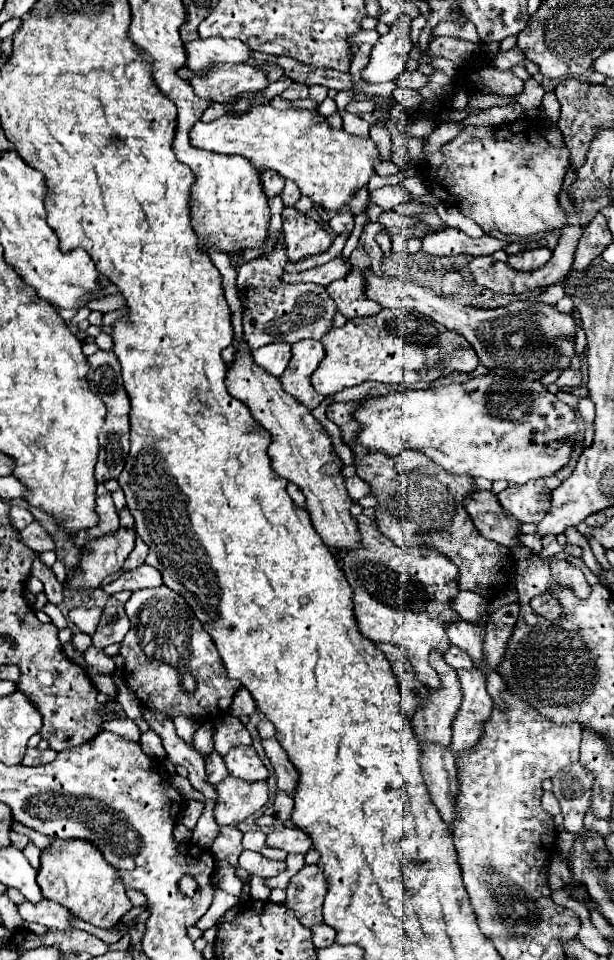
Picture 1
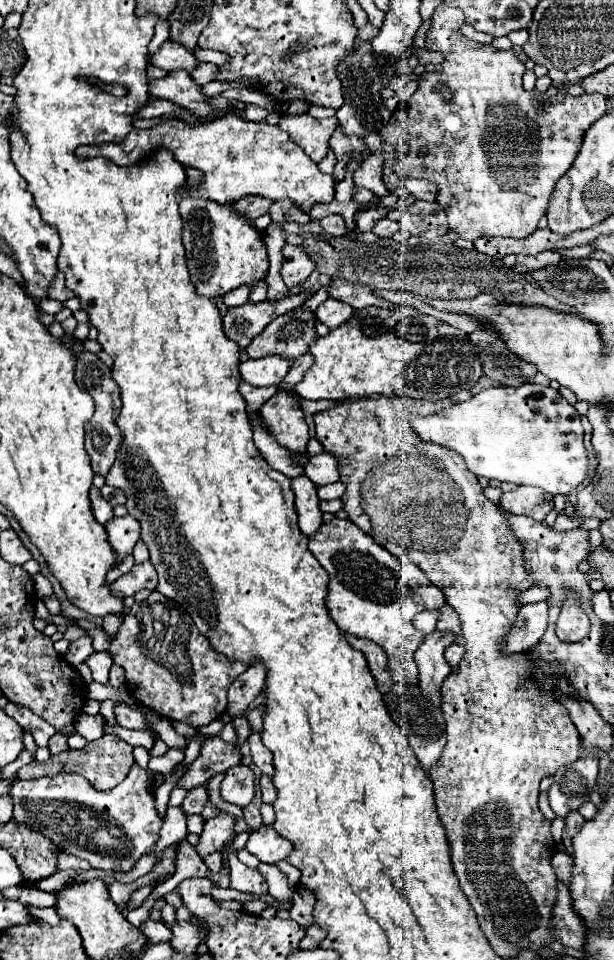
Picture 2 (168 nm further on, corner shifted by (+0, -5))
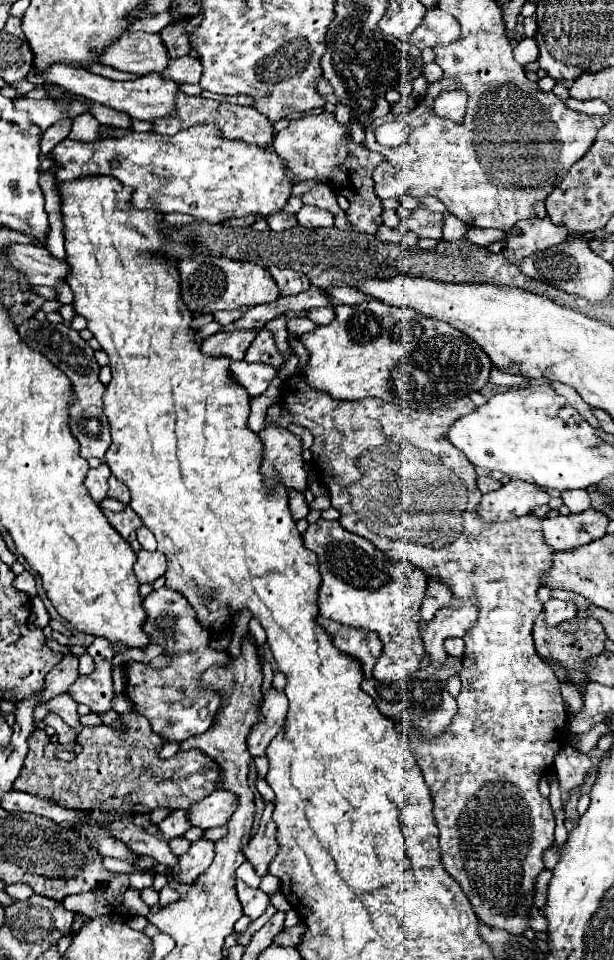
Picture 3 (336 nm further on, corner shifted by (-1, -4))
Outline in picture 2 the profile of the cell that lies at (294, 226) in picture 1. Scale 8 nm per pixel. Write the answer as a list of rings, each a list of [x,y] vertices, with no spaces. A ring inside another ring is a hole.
[[[286,244],[282,248],[284,254],[284,264],[282,264],[282,280],[288,288],[300,286],[316,268],[314,260],[310,258],[308,250],[304,246],[296,246],[296,244]]]

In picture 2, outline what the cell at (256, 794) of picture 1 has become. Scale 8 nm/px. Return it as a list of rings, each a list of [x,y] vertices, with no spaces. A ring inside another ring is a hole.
[[[218,812],[216,816],[208,818],[204,824],[204,832],[200,834],[200,844],[196,846],[198,854],[204,858],[210,852],[220,850],[226,840],[230,840],[236,832],[234,832],[234,824],[236,824],[236,816],[230,812]]]

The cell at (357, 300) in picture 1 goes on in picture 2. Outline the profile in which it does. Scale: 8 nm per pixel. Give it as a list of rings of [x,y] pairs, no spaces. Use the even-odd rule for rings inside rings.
[[[326,298],[318,310],[316,310],[318,318],[322,324],[326,324],[328,328],[336,328],[344,322],[348,322],[348,318],[352,318],[356,314],[356,308],[344,304],[344,302],[338,302],[334,298]]]

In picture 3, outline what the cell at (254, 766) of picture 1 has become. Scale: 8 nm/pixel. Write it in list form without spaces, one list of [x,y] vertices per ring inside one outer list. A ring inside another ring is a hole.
[[[215,789],[205,799],[197,801],[187,809],[187,819],[191,827],[199,829],[211,829],[221,827],[229,817],[233,815],[233,809],[237,809],[237,801],[233,801],[233,793],[221,793],[221,789]]]

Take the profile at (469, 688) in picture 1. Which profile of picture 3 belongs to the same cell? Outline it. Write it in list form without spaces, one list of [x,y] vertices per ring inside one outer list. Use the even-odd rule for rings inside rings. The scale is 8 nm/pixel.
[[[551,599],[545,603],[545,621],[547,625],[555,627],[563,621],[569,621],[577,615],[577,605],[573,601],[559,601],[559,599]]]

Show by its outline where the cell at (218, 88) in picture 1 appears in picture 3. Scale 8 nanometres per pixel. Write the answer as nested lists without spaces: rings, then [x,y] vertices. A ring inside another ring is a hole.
[[[53,63],[41,73],[29,73],[27,77],[29,83],[33,85],[59,85],[61,89],[85,95],[87,99],[101,103],[105,107],[111,107],[115,111],[121,111],[129,115],[131,119],[143,119],[143,121],[153,121],[157,117],[165,117],[173,111],[173,101],[177,95],[177,83],[171,79],[163,79],[159,73],[149,73],[143,77],[137,77],[135,81],[113,81],[101,75],[93,75],[85,69],[69,67],[65,63]]]

